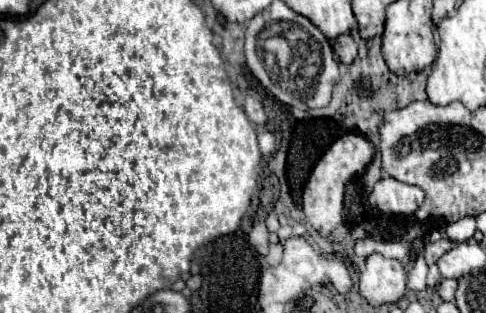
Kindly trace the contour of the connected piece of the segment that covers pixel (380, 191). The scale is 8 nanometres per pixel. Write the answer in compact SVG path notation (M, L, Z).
M382 177L372 193L368 195L368 205L378 207L378 211L384 213L396 213L396 215L412 215L424 201L424 191L420 187L396 181L392 177Z

